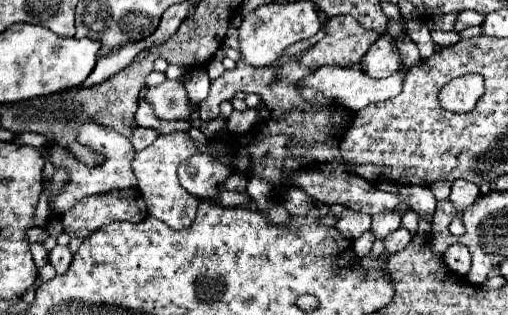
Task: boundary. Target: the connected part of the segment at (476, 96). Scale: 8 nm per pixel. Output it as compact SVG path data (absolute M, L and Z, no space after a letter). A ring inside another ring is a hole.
M467 74L451 80L441 87L437 99L449 113L469 113L484 93L484 79L479 74Z

